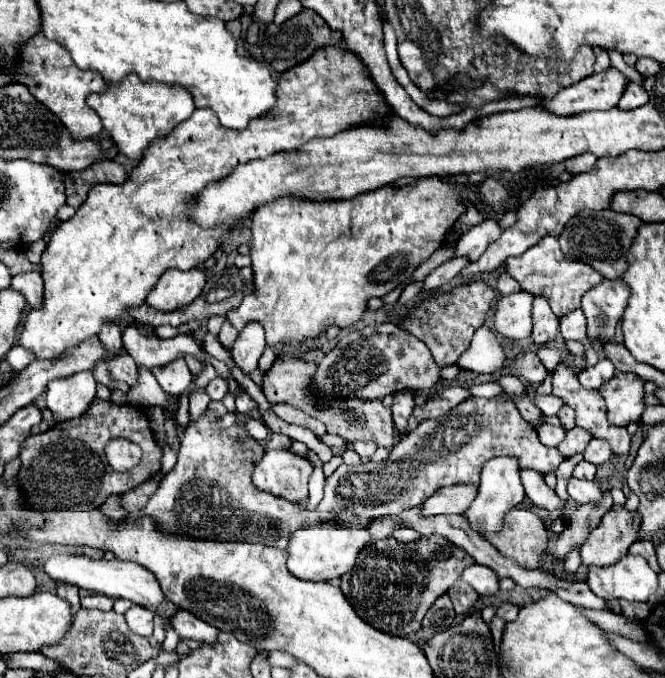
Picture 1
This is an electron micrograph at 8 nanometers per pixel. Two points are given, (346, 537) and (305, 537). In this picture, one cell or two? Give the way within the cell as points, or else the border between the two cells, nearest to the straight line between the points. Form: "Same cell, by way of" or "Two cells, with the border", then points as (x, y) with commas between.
Same cell, by way of (326, 546)

